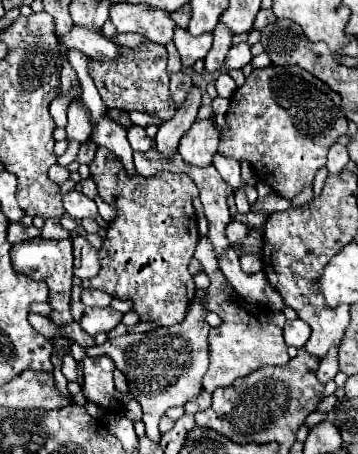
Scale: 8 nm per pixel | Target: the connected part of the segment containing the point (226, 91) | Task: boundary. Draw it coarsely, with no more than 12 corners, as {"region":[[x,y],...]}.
{"region":[[219,74],[215,84],[223,98],[237,90],[229,74]]}

